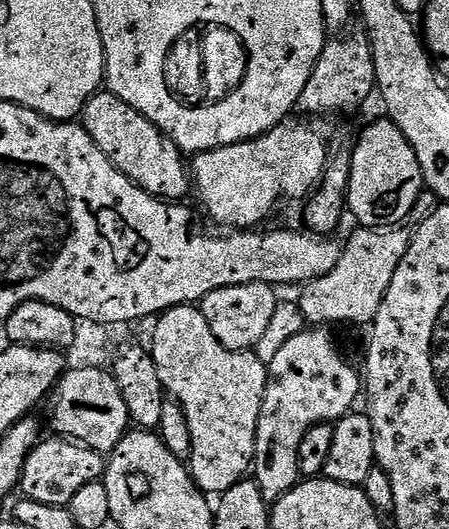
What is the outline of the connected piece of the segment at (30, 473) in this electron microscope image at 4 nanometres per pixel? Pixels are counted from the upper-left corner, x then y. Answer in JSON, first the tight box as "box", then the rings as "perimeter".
{"box":[19,436,106,507],"perimeter":[[[49,436],[38,442],[27,456],[23,464],[19,490],[24,497],[39,504],[68,507],[71,496],[75,496],[79,488],[104,479],[106,465],[106,455],[100,454],[97,450],[64,436]]]}

